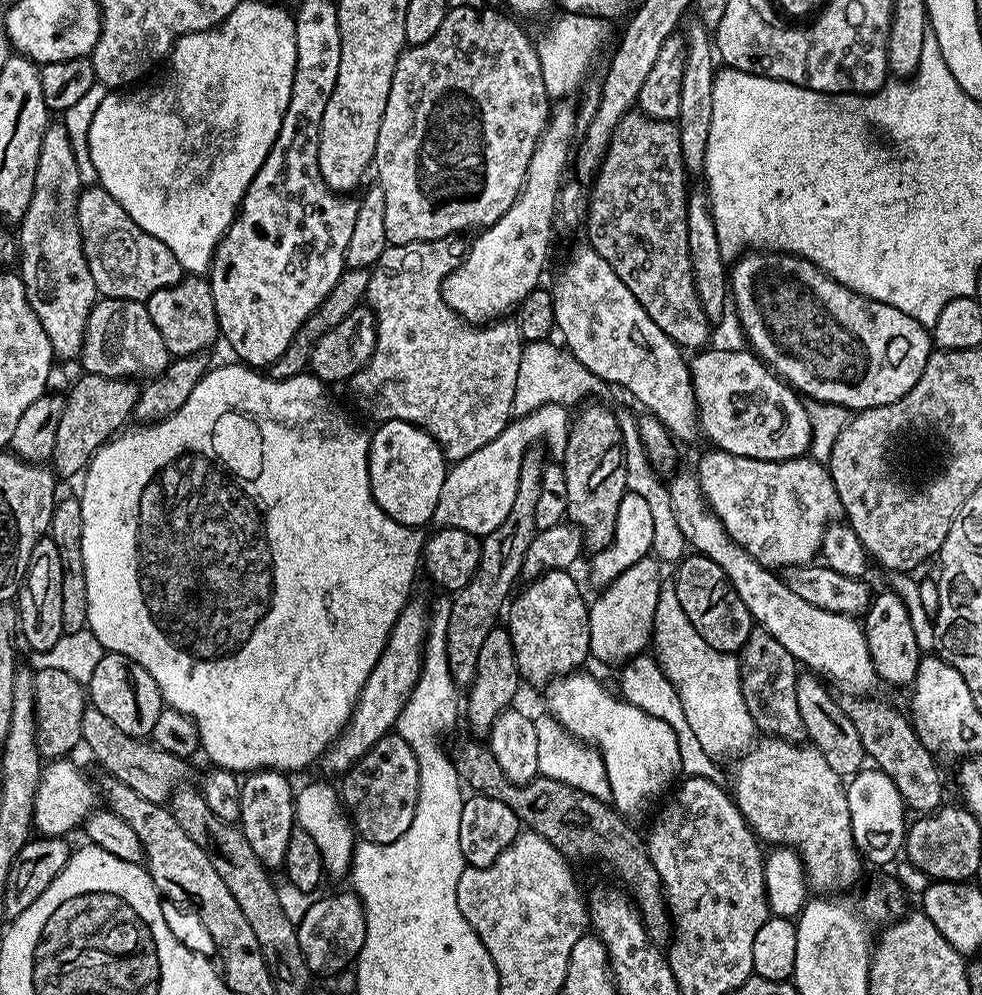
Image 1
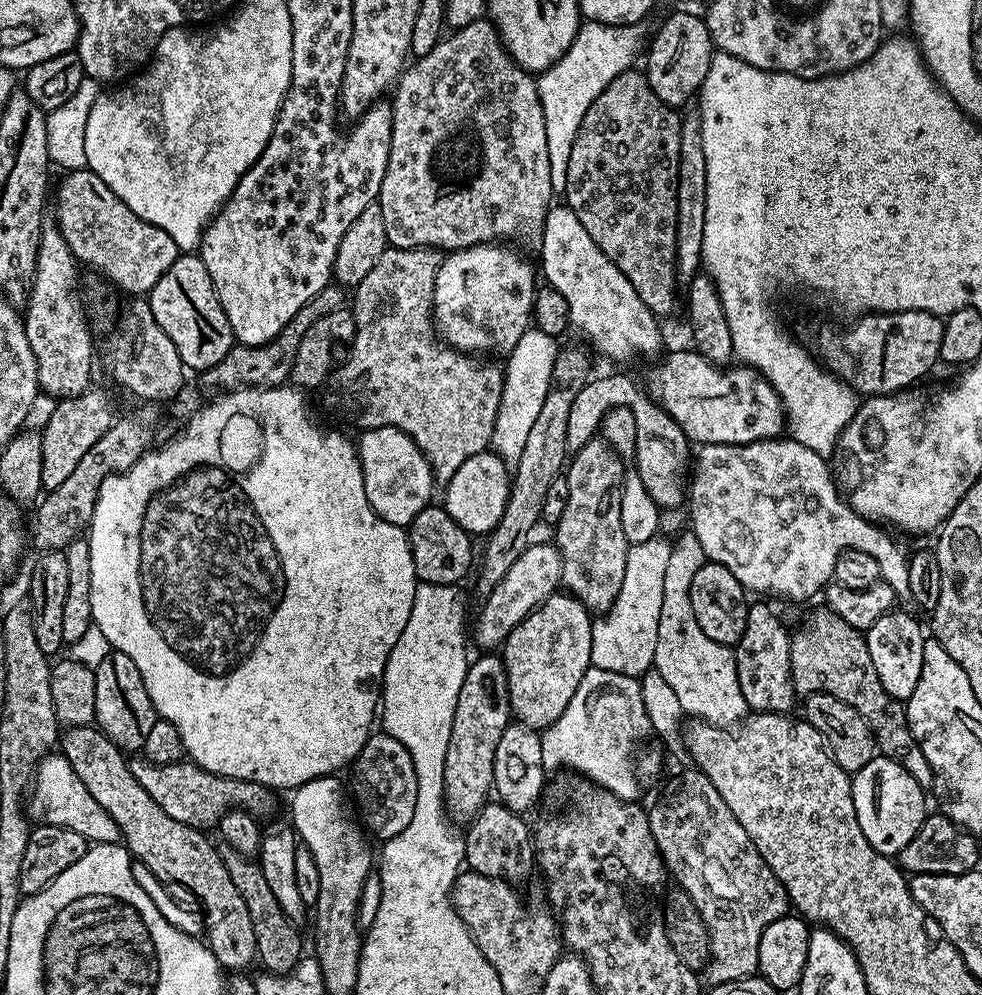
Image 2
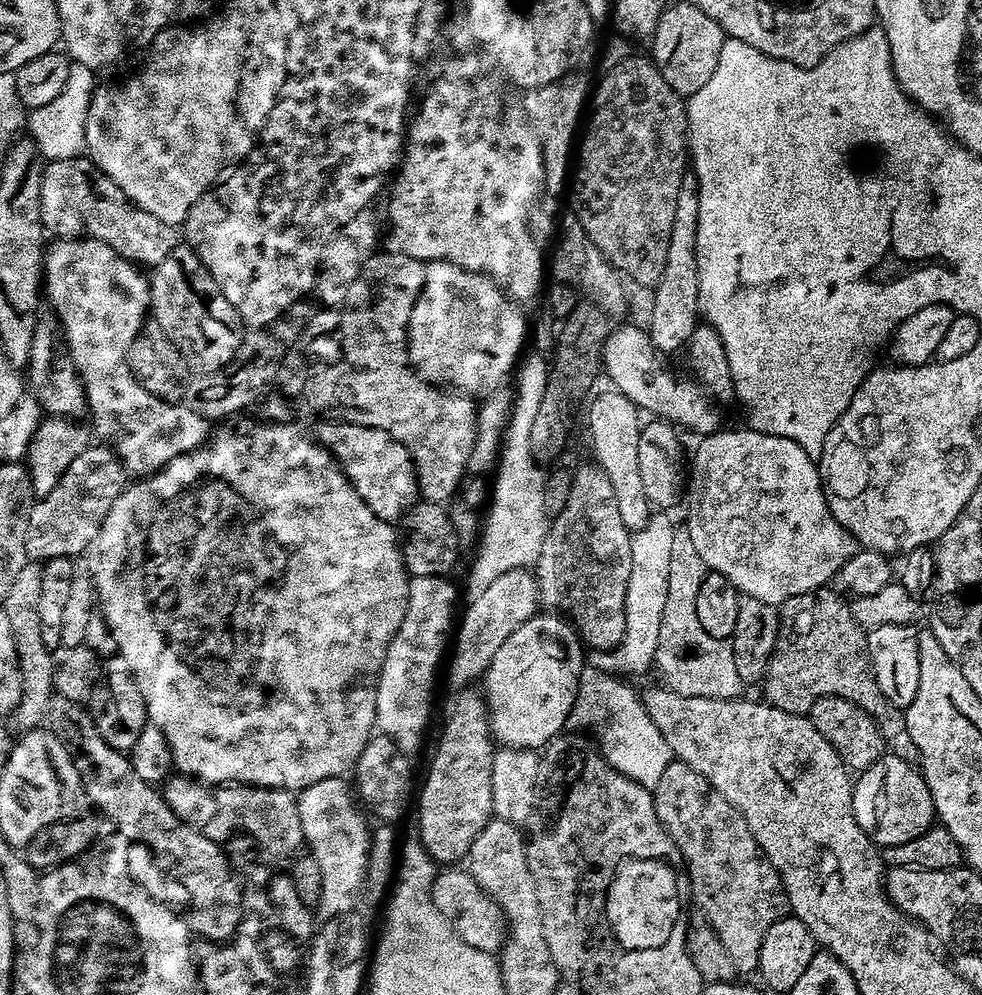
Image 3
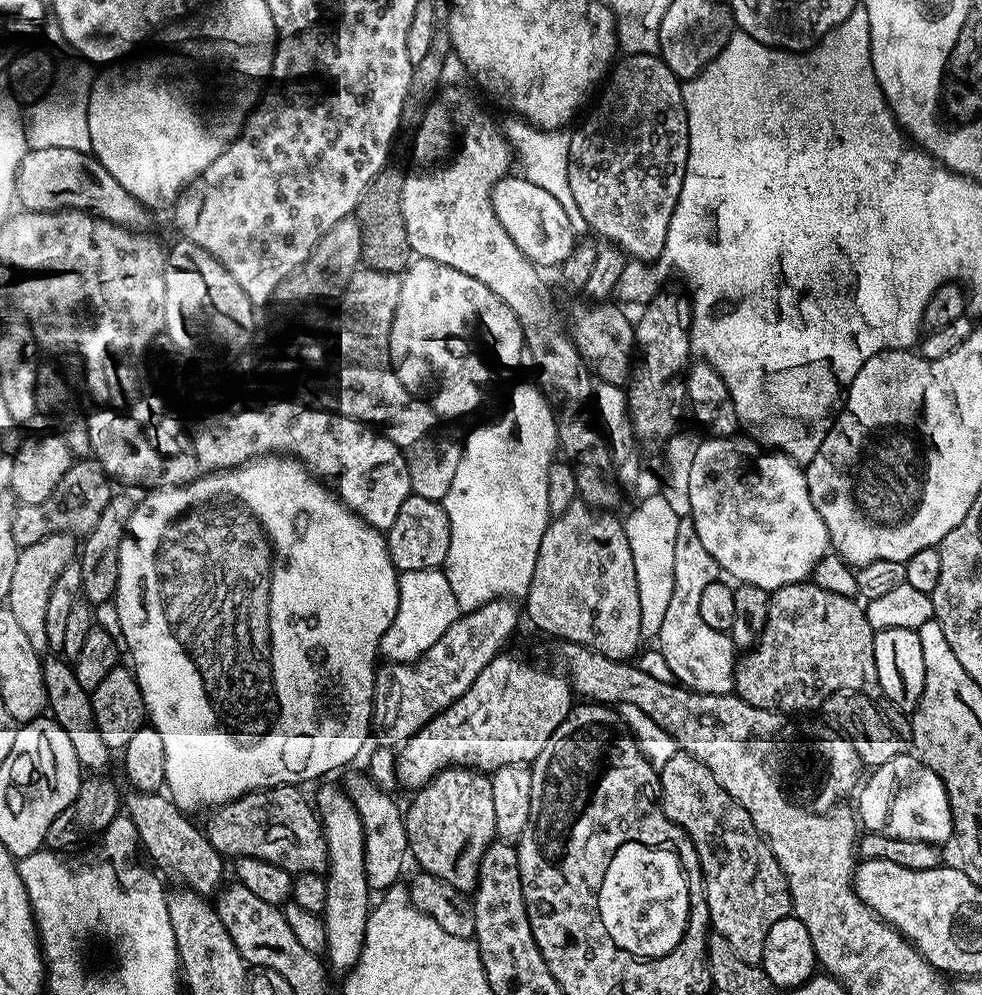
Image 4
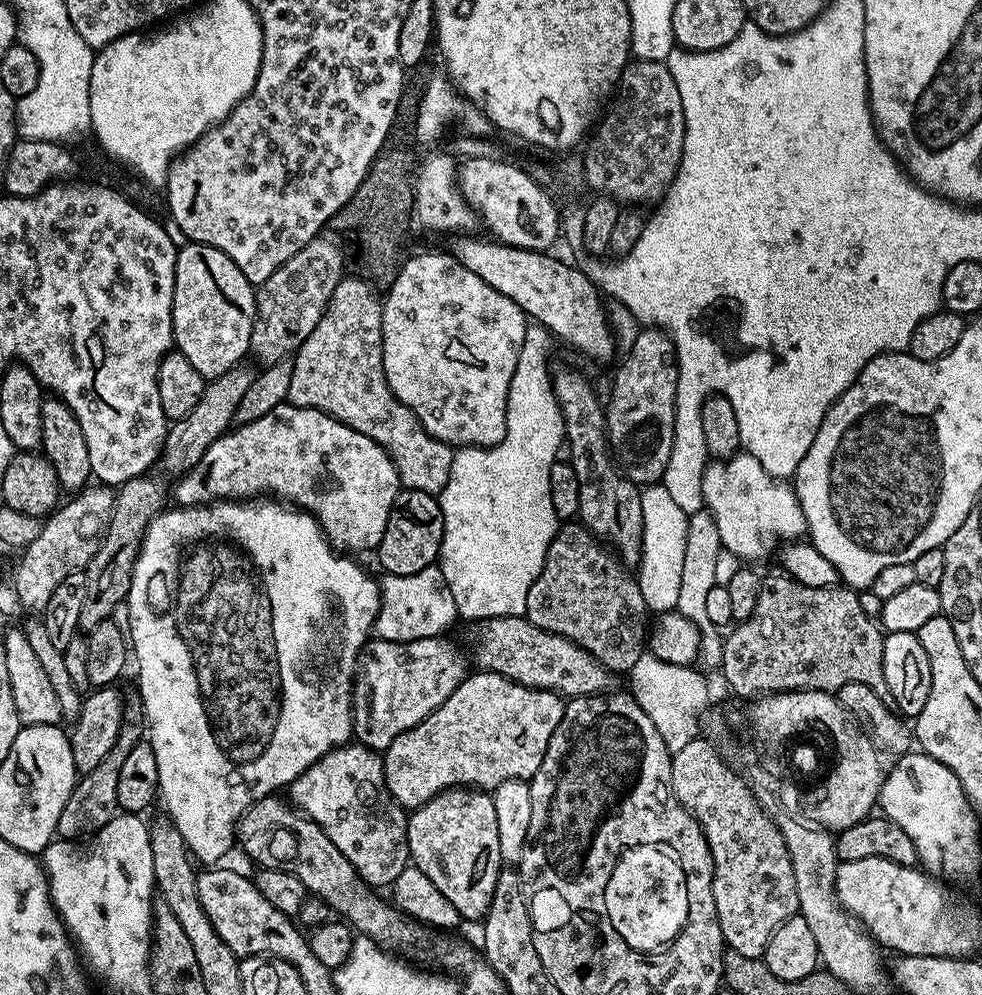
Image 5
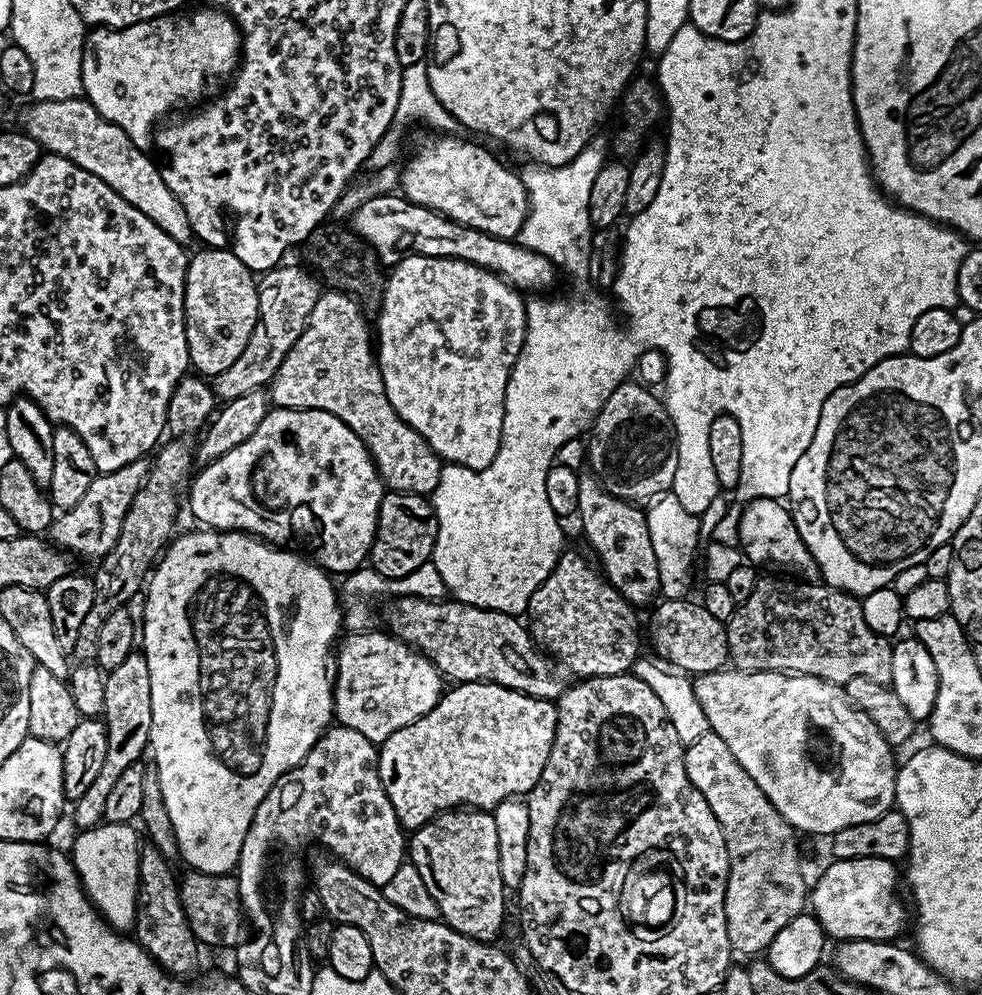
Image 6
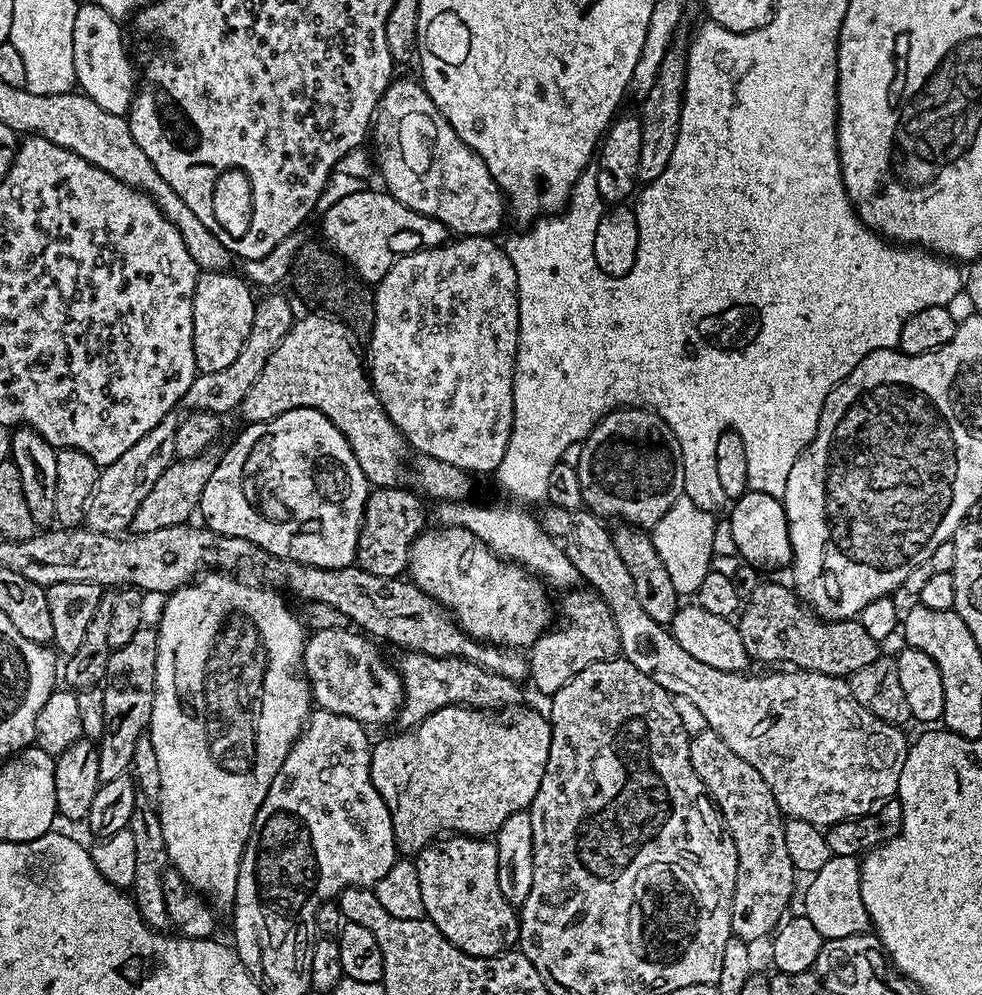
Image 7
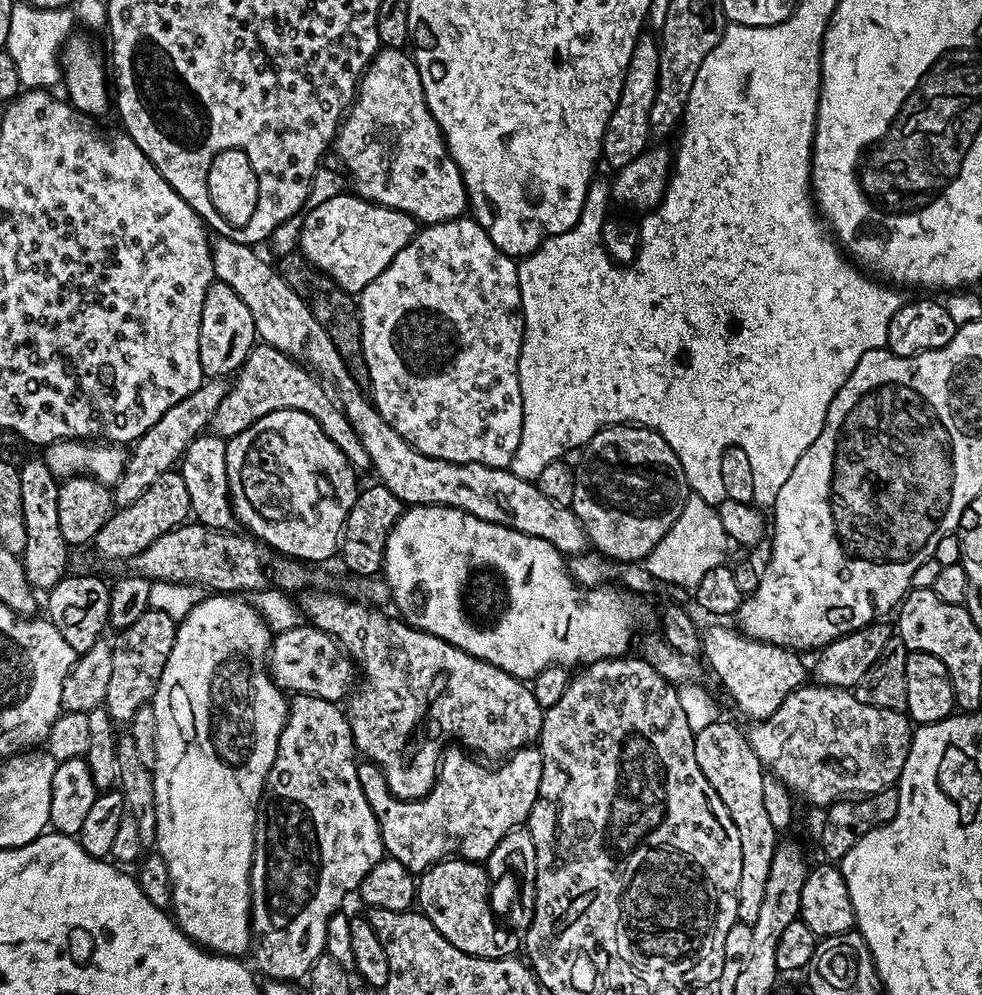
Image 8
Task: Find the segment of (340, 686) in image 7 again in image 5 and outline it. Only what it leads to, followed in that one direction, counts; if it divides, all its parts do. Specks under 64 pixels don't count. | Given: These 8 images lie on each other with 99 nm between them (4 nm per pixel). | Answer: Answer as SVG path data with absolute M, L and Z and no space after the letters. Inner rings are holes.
M431 636L401 644L389 640L371 641L372 657L359 665L352 686L352 731L359 743L383 753L398 734L422 722L454 694L469 668L463 650L448 639Z

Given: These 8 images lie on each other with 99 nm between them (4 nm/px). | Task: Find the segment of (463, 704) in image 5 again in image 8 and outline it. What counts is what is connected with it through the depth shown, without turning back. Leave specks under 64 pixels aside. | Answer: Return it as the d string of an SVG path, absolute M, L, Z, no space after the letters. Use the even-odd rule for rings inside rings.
M460 746L445 747L442 756L444 761L431 790L420 800L399 800L376 764L356 765L362 794L366 794L366 802L370 802L374 818L378 818L385 853L413 874L457 854L461 860L487 861L505 834L527 821L538 798L538 786L542 786L544 759L536 746L519 748L499 766L481 762Z

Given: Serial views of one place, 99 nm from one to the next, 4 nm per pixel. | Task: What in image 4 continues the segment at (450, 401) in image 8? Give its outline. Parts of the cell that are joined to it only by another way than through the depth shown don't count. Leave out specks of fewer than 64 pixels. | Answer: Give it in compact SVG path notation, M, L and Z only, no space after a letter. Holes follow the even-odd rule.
M413 259L404 269L400 281L402 291L398 294L398 310L394 310L388 343L398 382L406 386L411 396L425 400L445 421L474 415L495 398L500 383L519 366L520 359L525 359L522 326L514 310L510 310L490 286L482 286L478 278L470 278L470 274L454 270L454 266L442 266L442 262Z

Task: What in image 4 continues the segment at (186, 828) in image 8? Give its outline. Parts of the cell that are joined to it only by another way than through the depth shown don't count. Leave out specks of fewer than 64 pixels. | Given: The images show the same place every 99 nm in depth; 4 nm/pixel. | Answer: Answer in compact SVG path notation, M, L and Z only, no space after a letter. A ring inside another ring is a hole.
M269 454L269 455L266 455L266 456L258 456L258 457L256 457L256 459L255 459L255 460L248 460L248 461L246 461L246 462L245 462L245 464L240 464L240 465L239 465L239 466L238 466L238 467L236 467L236 468L225 468L225 469L223 469L223 470L221 470L221 471L218 471L218 472L209 472L209 473L208 473L208 475L206 475L206 476L203 476L203 477L202 477L202 478L198 478L198 479L197 479L197 480L192 480L192 481L191 481L191 482L189 482L189 483L188 483L188 484L177 484L177 485L175 485L175 486L161 486L161 487L159 487L159 488L157 488L157 489L155 489L155 490L152 490L152 491L149 491L149 492L148 492L148 493L147 493L147 495L145 495L145 496L144 496L144 497L143 497L143 499L141 499L141 502L140 502L140 504L139 504L139 506L137 506L137 508L136 508L136 509L135 509L135 510L134 510L134 514L130 514L130 518L129 518L129 519L128 519L128 529L126 529L126 531L124 531L124 537L123 537L123 538L122 538L122 542L121 542L121 543L120 543L120 549L119 549L119 550L118 550L118 572L117 572L117 574L116 574L116 595L115 595L115 597L114 597L114 601L115 601L115 604L116 604L116 608L117 608L117 616L116 616L116 618L115 618L115 620L116 620L116 622L117 622L117 625L118 625L118 632L119 632L119 635L120 635L120 636L121 636L121 637L122 637L122 640L123 640L123 636L122 636L122 635L124 635L124 640L125 640L125 642L126 642L126 643L128 643L128 652L129 652L129 654L130 654L130 655L132 655L132 661L130 661L130 667L131 667L131 669L132 669L132 671L133 671L133 673L134 673L134 675L135 675L135 677L136 677L136 681L137 681L137 682L138 682L138 686L139 686L139 687L140 687L140 693L141 693L141 694L142 694L142 698L143 698L143 699L144 699L144 710L145 710L145 713L146 713L146 716L147 716L147 719L148 719L148 720L149 720L149 721L150 721L150 724L151 724L151 727L154 727L154 728L156 728L156 729L157 729L157 730L158 730L158 735L159 735L159 736L160 736L160 737L161 737L161 738L162 738L162 746L163 746L163 748L164 748L164 749L166 749L166 778L165 778L165 779L164 779L164 783L165 783L165 785L166 785L166 792L167 792L167 795L168 795L168 796L169 796L169 797L170 797L170 798L171 798L171 800L172 800L172 801L174 801L174 802L175 802L175 803L176 803L176 804L177 804L177 805L178 805L178 806L179 806L179 808L180 808L180 811L181 811L181 812L183 812L183 813L185 813L185 814L193 814L193 813L192 813L192 812L196 812L196 811L198 811L198 810L199 810L199 808L204 808L204 809L203 809L203 810L211 810L211 809L213 809L213 808L219 808L219 807L220 807L220 805L222 805L222 804L229 804L229 803L230 803L230 802L231 802L231 801L232 801L232 800L236 800L236 799L237 799L237 798L238 798L238 797L240 797L240 796L245 796L245 794L246 794L246 793L247 793L247 792L256 792L256 791L258 791L258 790L259 790L259 788L273 788L273 787L274 787L274 786L278 786L278 785L279 785L279 784L295 784L295 785L297 785L297 786L304 786L304 785L307 785L307 783L306 783L306 782L307 782L307 780L316 780L316 779L318 779L318 778L319 778L319 776L324 776L324 775L326 775L326 774L327 774L327 772L332 772L332 771L334 771L334 770L335 770L335 768L344 768L344 767L346 767L346 766L347 766L347 764L348 764L348 763L350 763L350 762L351 762L351 760L352 760L352 759L354 759L354 758L355 758L355 756L356 756L356 755L358 755L358 754L359 754L359 752L360 752L360 751L362 751L362 752L361 752L361 753L363 753L363 752L364 752L364 751L365 751L365 748L364 748L364 743L366 743L366 742L367 742L367 740L370 740L370 729L371 729L371 726L372 726L372 699L373 699L373 698L374 698L374 686L375 686L375 685L376 685L376 669L377 669L377 664L378 664L378 657L379 657L379 656L380 656L380 643L381 643L381 642L382 642L382 634L386 634L386 630L390 630L390 622L394 622L394 614L395 614L395 613L396 613L396 611L397 611L397 610L398 610L398 582L399 582L399 581L400 581L400 577L399 577L399 575L398 575L398 573L397 573L397 570L396 570L396 567L394 567L394 566L393 566L393 565L392 565L392 559L391 559L391 558L390 558L390 554L389 554L389 553L388 553L388 541L387 541L387 539L386 539L386 536L385 536L385 533L383 533L383 532L379 532L379 530L378 530L378 529L377 529L377 528L371 528L371 527L370 527L370 525L368 525L368 523L367 523L367 522L365 522L365 520L363 520L363 519L362 519L362 517L361 517L361 516L358 516L358 515L356 515L356 513L355 513L355 512L352 512L352 511L350 511L350 510L349 510L349 508L348 508L348 507L347 507L347 506L346 506L346 505L345 505L345 504L343 504L343 502L341 502L341 501L340 501L340 498L339 498L339 496L337 496L337 495L336 495L336 493L335 493L335 492L333 492L333 491L332 491L332 489L331 489L331 488L329 488L329 487L327 487L327 486L325 486L325 485L324 485L324 484L323 484L323 483L321 483L321 481L320 481L320 480L319 480L319 479L317 479L317 477L315 477L315 476L313 476L313 475L312 475L312 473L311 473L311 472L309 472L309 471L308 471L308 469L307 469L307 468L305 468L305 467L304 467L304 465L303 465L303 464L301 464L301 463L300 463L300 461L299 461L299 460L297 460L297 459L295 459L295 458L289 458L289 457L286 457L286 456L282 456L282 455L279 455L279 454Z

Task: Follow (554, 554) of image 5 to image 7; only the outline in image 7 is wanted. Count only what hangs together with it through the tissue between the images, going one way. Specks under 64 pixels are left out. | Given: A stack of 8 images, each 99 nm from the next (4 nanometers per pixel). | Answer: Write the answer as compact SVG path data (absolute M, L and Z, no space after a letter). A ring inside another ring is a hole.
M568 590L563 593L564 601L558 604L558 612L565 616L565 628L553 627L545 631L533 642L527 653L528 677L544 698L550 698L570 678L582 674L586 666L601 659L602 654L616 654L620 650L618 626L606 606L606 602L598 593L591 590Z

